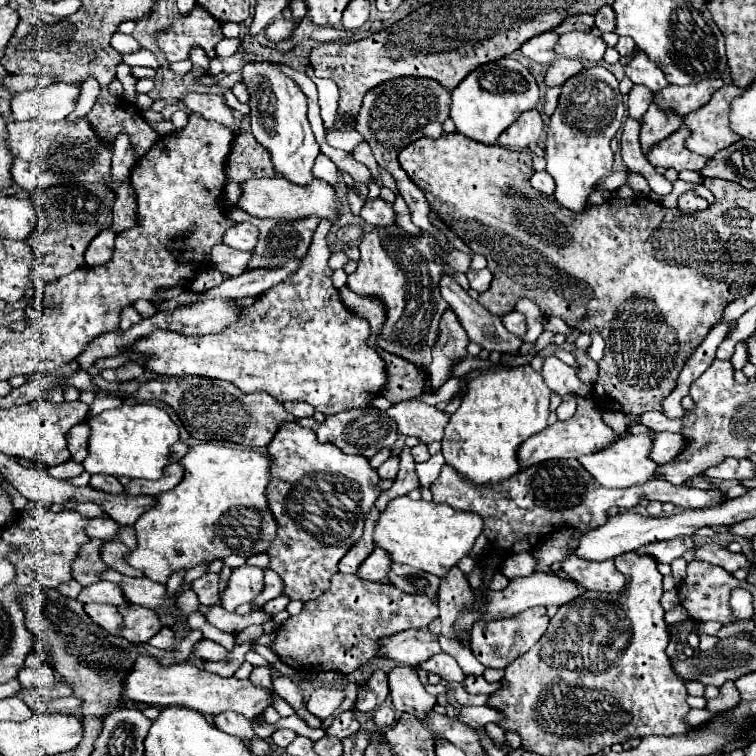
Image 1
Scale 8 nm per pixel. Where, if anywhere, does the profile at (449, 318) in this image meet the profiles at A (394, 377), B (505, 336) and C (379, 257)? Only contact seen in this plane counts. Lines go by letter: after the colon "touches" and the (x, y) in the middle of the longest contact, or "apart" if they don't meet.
A: touches (428, 380)
B: touches (460, 324)
C: touches (437, 339)

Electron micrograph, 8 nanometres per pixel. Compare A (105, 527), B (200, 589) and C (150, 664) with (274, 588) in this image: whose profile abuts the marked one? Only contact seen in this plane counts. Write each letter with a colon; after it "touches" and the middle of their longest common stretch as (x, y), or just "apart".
A: apart
B: apart
C: apart

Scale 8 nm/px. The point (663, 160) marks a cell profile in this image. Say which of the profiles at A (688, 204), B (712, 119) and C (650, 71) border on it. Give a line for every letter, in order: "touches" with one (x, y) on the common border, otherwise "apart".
A: apart
B: touches (688, 148)
C: apart

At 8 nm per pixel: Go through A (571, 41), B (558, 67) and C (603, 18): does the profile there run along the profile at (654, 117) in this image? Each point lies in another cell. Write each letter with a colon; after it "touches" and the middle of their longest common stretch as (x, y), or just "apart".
A: apart
B: apart
C: apart

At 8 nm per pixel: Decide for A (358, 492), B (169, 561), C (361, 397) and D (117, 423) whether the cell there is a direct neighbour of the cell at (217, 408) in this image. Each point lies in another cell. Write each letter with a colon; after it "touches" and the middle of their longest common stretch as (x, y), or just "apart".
A: touches (278, 430)
B: touches (205, 441)
C: touches (224, 381)
D: touches (137, 403)

